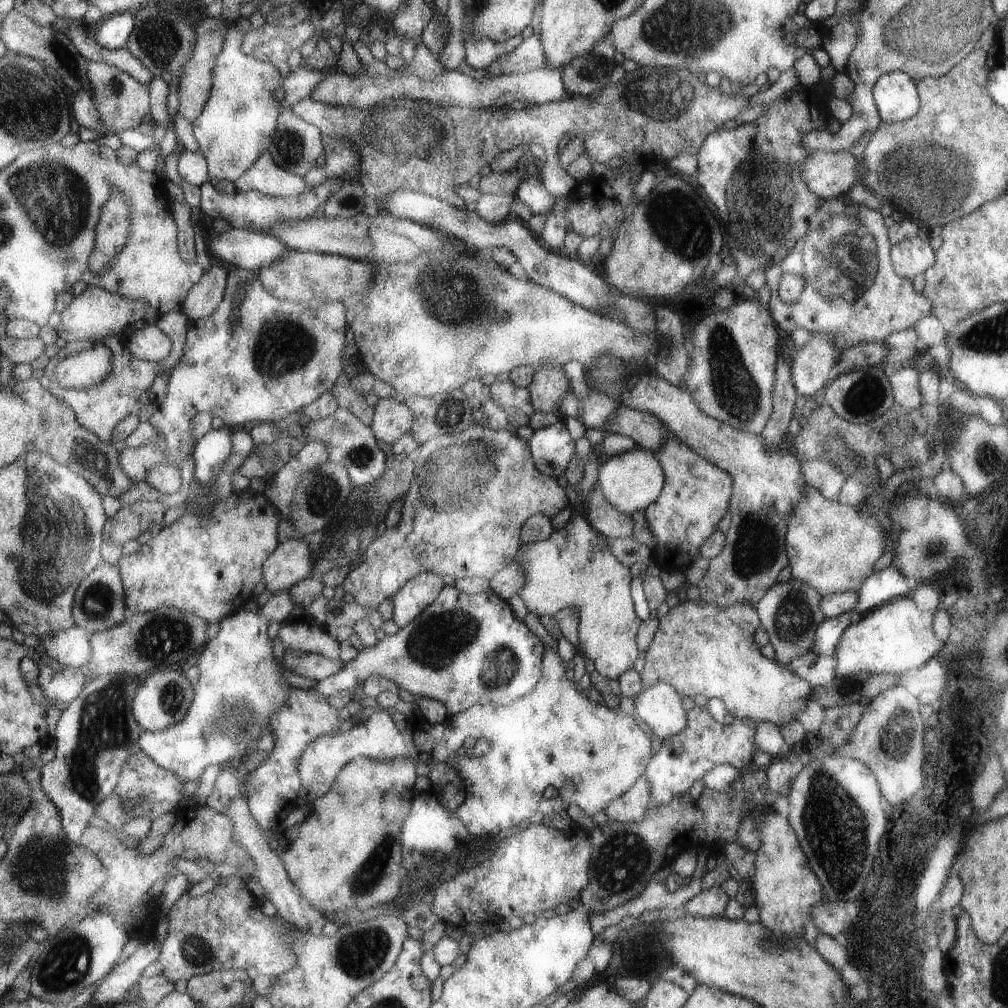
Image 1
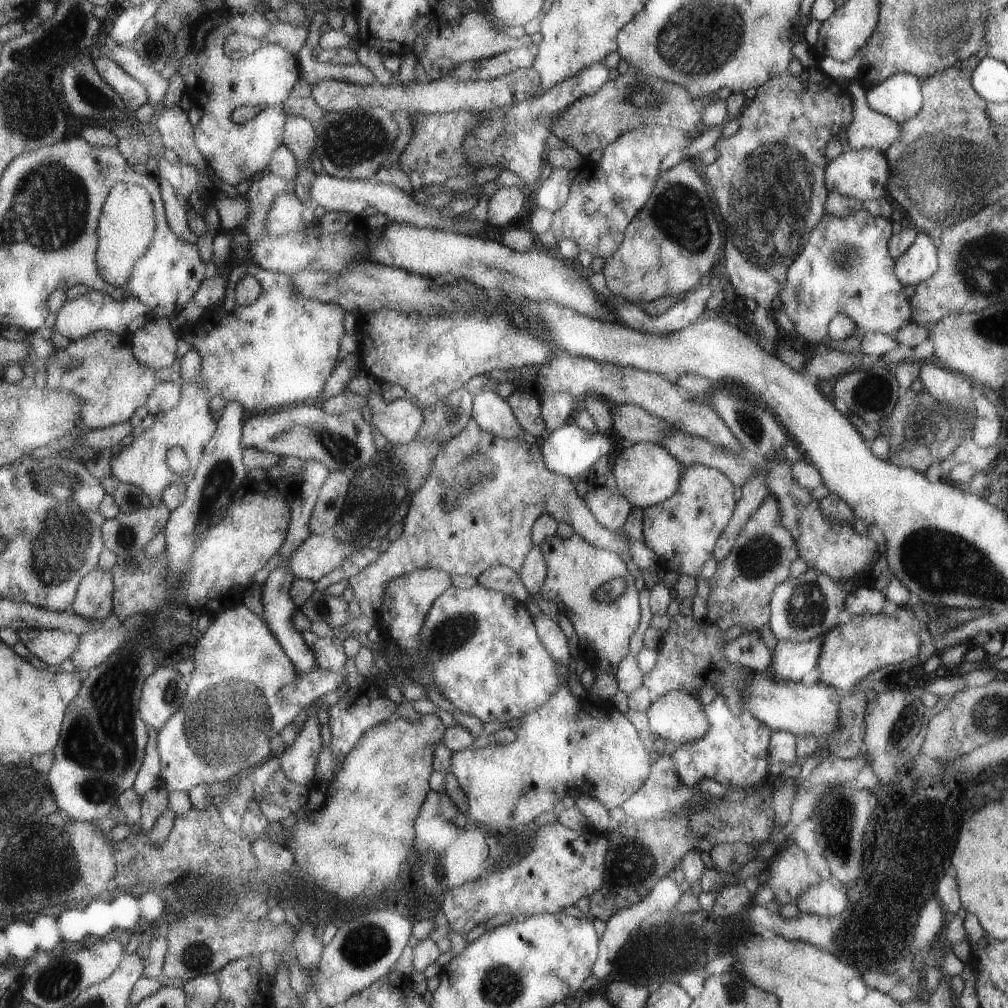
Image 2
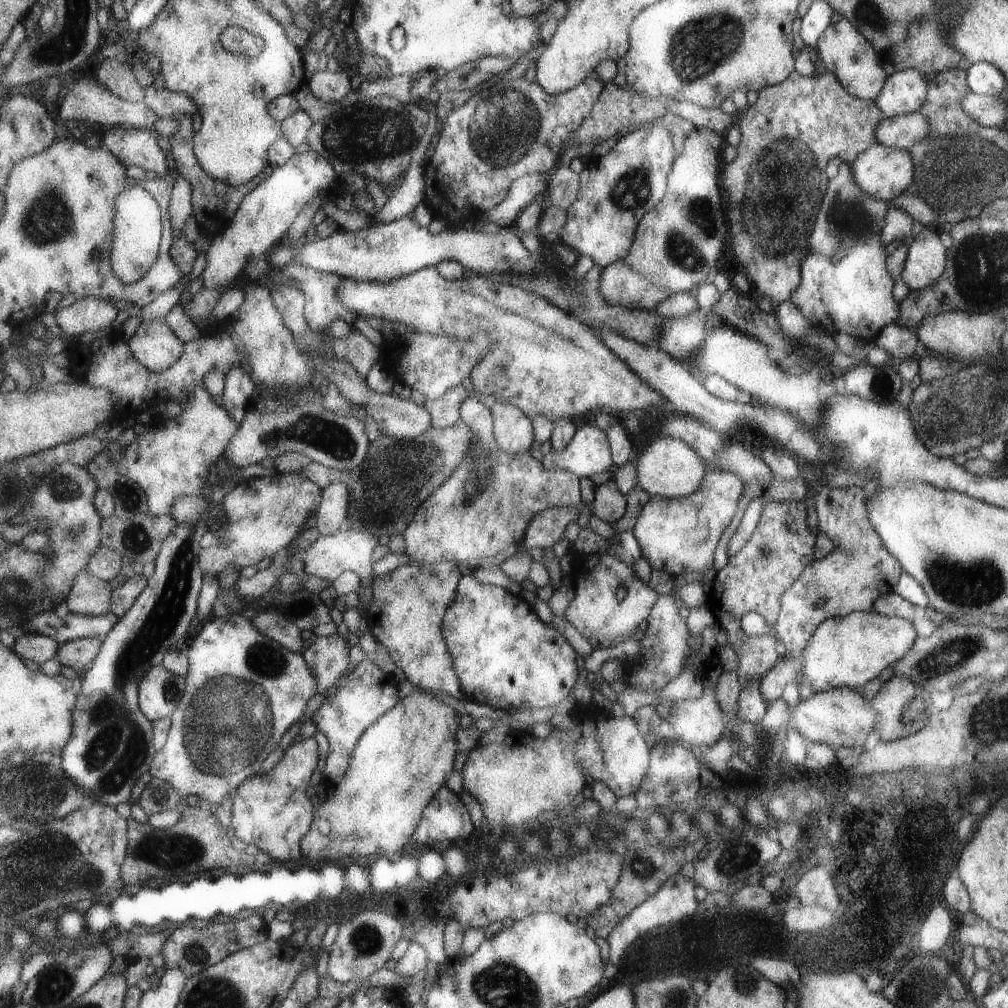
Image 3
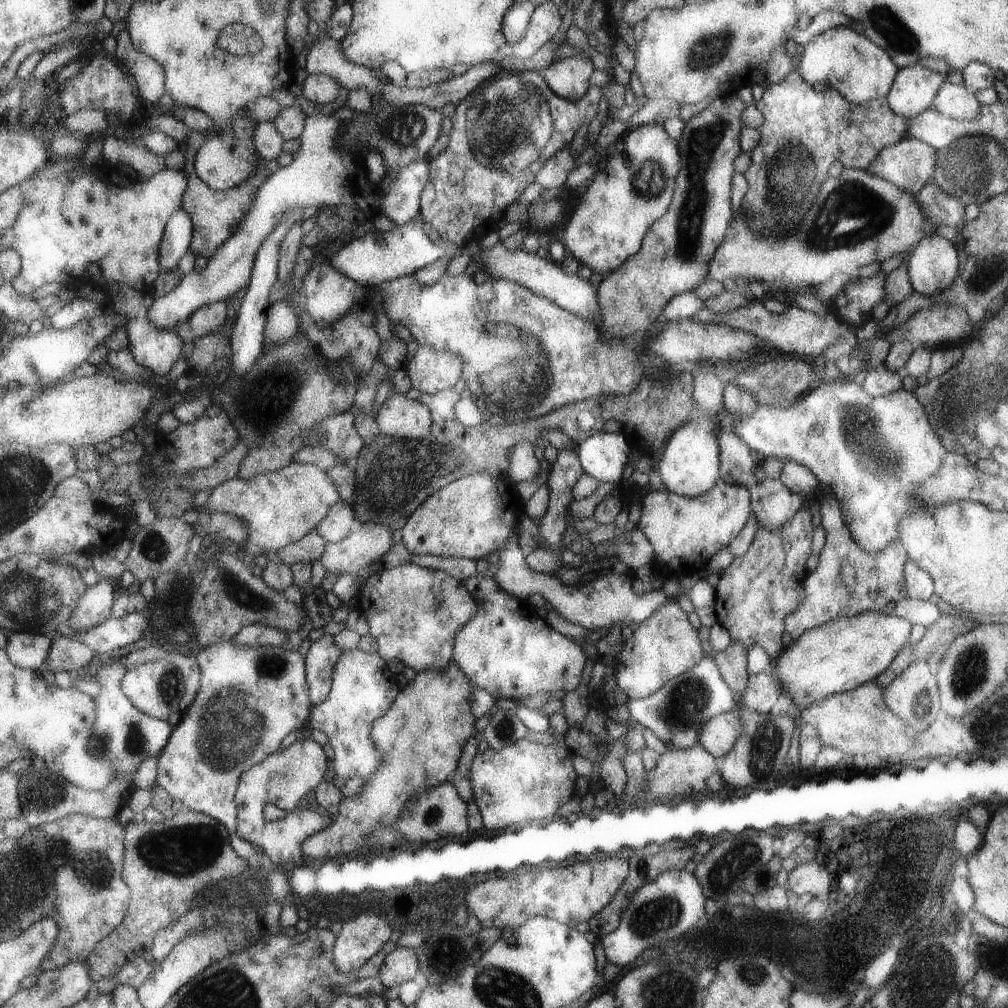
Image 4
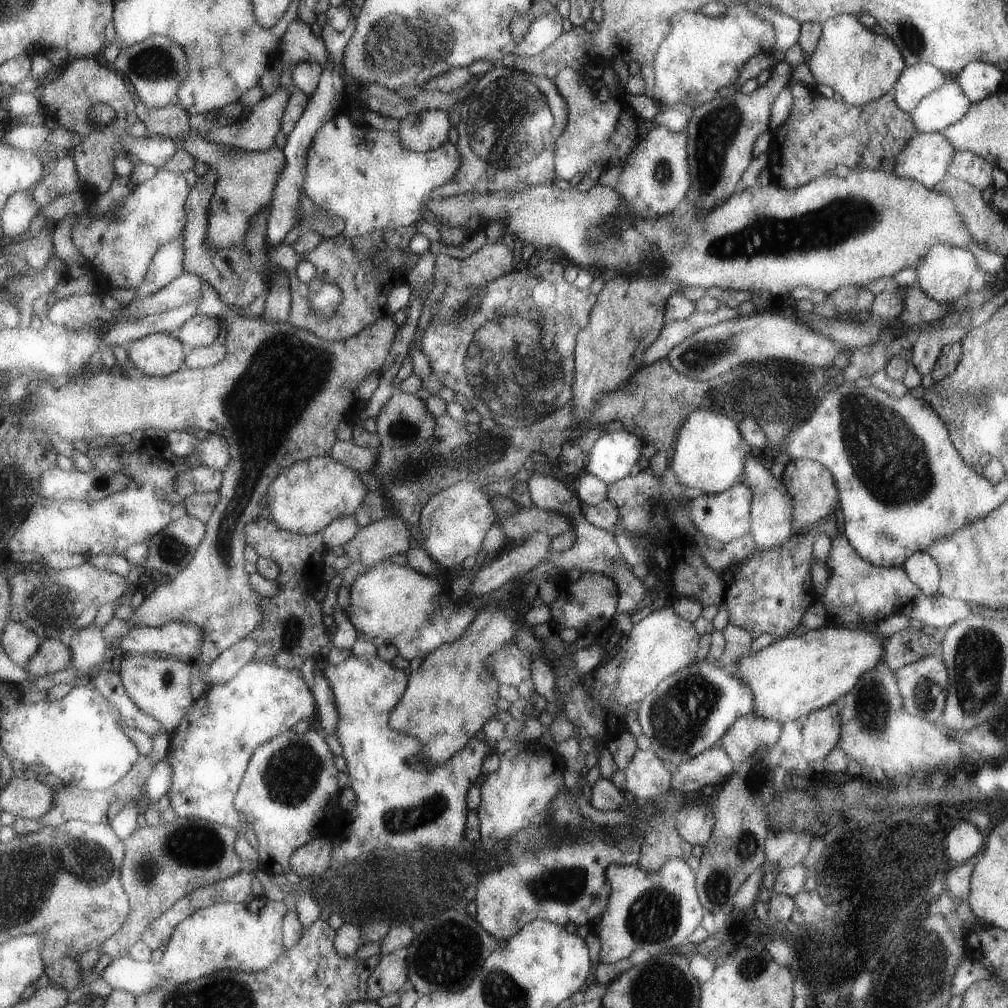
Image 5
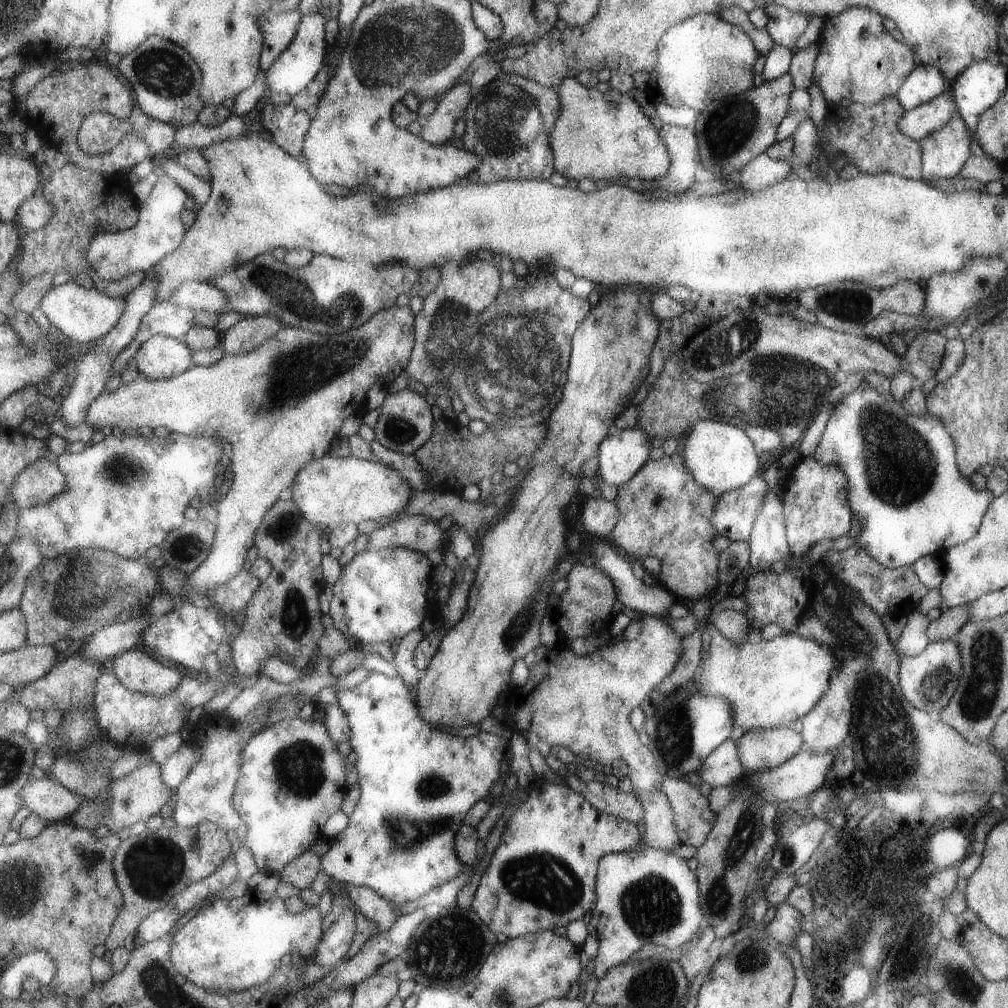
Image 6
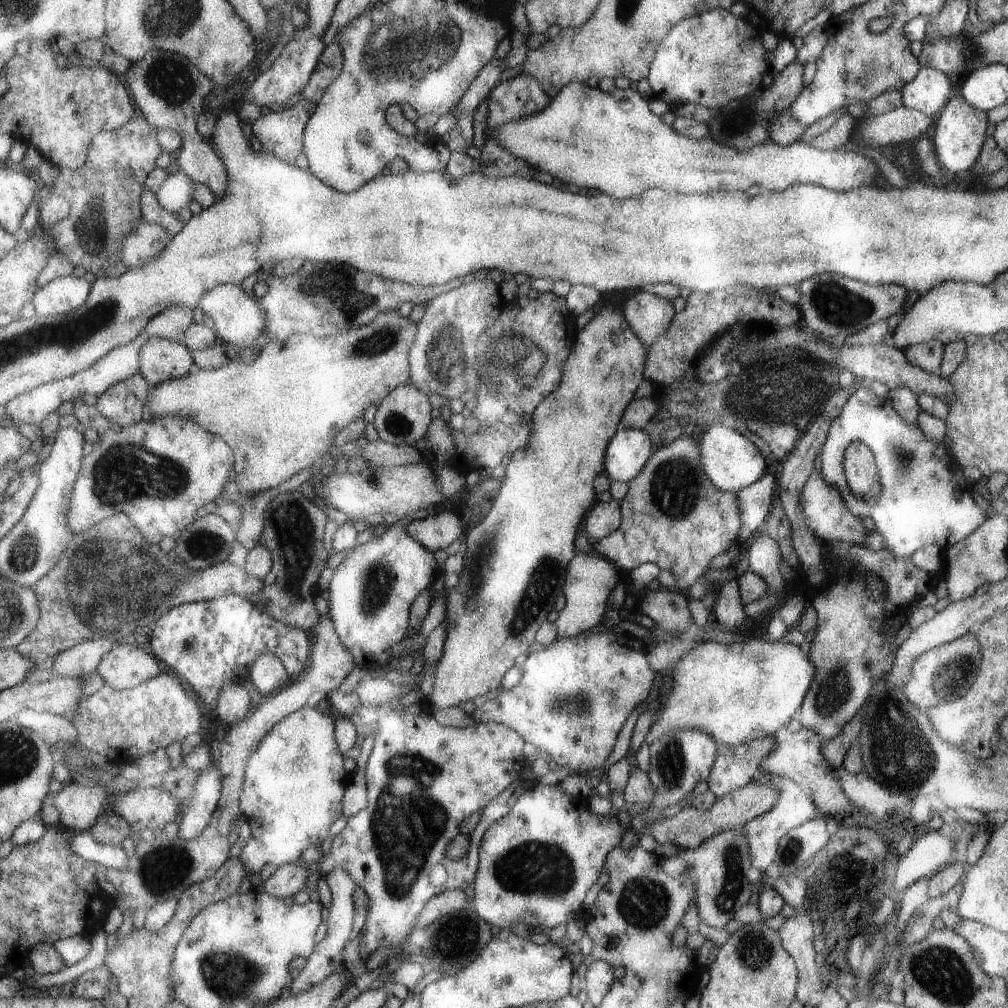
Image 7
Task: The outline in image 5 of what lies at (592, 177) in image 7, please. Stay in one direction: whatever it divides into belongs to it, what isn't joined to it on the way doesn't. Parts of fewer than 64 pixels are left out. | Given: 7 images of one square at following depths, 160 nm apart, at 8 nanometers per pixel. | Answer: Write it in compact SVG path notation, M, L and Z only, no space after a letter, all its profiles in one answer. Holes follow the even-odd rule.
M573 67L562 70L555 78L559 92L566 100L568 118L566 131L556 143L557 178L571 180L577 174L585 174L603 162L611 162L613 166L627 166L628 157L636 148L637 122L631 112L615 102L599 101L595 95L595 87L587 86L583 75Z

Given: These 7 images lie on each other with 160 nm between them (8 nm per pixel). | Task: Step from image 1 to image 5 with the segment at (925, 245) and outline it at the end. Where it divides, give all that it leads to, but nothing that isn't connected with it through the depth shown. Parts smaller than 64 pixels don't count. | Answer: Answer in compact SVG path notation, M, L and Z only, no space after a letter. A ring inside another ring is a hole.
M933 244L914 268L917 275L915 286L919 287L929 298L940 303L951 304L955 299L967 294L969 278L977 270L977 262L968 249L944 244Z

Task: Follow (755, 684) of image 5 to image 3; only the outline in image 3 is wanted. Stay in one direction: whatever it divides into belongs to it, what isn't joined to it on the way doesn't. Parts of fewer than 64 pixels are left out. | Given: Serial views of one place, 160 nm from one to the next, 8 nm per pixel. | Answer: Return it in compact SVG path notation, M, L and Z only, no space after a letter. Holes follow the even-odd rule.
M853 611L846 616L825 620L815 628L801 652L799 680L809 682L812 693L838 687L859 691L879 672L897 662L911 648L915 638L915 630L909 620L873 611Z

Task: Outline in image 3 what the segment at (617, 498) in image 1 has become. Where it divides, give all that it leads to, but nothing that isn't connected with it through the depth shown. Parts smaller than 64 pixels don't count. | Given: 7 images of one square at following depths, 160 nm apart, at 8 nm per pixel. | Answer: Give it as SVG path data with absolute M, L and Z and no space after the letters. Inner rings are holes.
M671 436L650 437L643 450L639 451L636 460L635 486L645 490L649 498L683 498L688 496L699 486L706 468L703 468L701 458L681 440L675 440Z

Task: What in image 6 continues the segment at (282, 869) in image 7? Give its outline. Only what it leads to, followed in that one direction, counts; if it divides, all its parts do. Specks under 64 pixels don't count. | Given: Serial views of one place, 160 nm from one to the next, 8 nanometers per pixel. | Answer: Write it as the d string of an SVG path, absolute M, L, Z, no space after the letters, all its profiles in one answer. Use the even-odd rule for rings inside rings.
M311 851L304 852L292 860L278 875L277 880L294 886L300 891L316 887L315 880L321 872L322 858Z

